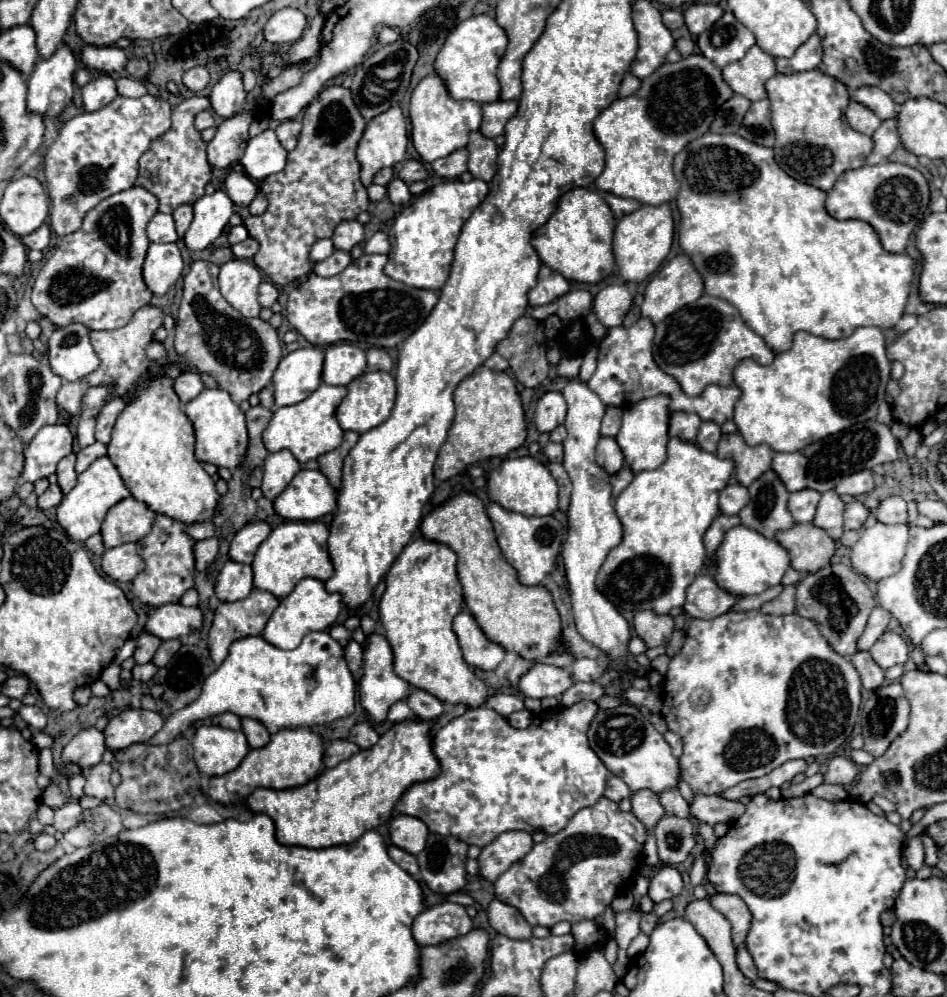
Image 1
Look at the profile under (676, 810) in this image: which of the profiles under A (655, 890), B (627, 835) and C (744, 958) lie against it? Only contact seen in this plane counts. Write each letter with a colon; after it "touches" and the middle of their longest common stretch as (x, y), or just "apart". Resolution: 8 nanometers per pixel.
A: apart
B: apart
C: apart

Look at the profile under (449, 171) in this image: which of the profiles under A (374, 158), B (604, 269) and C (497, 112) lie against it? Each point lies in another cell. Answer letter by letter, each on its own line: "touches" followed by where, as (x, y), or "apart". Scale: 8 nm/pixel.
A: apart
B: apart
C: apart

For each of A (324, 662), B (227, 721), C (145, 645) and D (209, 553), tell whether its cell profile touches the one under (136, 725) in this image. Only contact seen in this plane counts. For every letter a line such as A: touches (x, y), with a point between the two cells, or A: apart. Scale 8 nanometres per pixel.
A: touches (157, 731)
B: apart
C: apart
D: apart

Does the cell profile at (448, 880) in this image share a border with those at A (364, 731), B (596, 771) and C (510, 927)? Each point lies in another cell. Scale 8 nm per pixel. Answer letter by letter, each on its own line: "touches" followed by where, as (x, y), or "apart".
A: apart
B: touches (451, 835)
C: apart

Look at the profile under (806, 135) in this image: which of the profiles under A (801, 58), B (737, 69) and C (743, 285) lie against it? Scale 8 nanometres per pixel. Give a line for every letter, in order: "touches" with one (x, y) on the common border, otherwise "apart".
A: touches (796, 71)
B: touches (765, 83)
C: touches (792, 176)

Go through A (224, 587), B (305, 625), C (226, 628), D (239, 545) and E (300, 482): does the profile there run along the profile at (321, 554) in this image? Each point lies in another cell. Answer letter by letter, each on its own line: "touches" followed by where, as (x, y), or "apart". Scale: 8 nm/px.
A: touches (252, 575)
B: touches (300, 580)
C: touches (268, 592)
D: touches (259, 545)
E: touches (302, 520)

